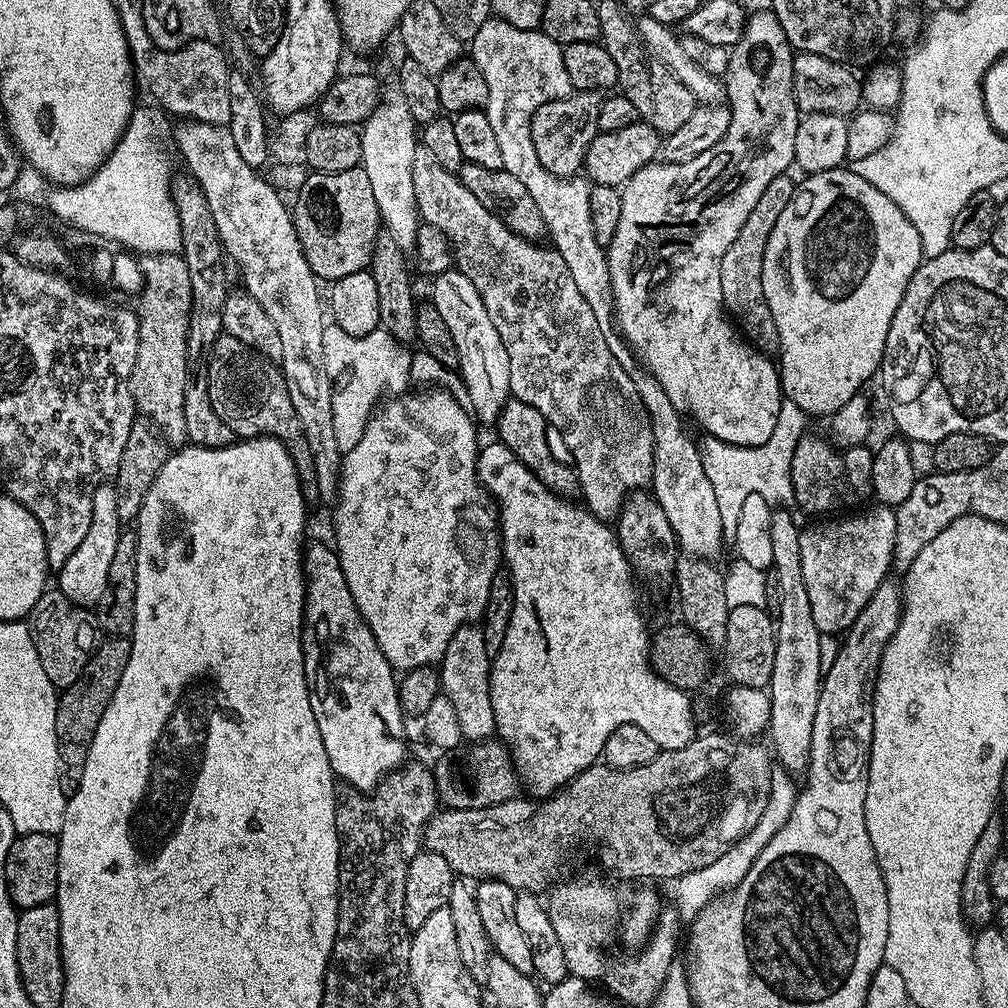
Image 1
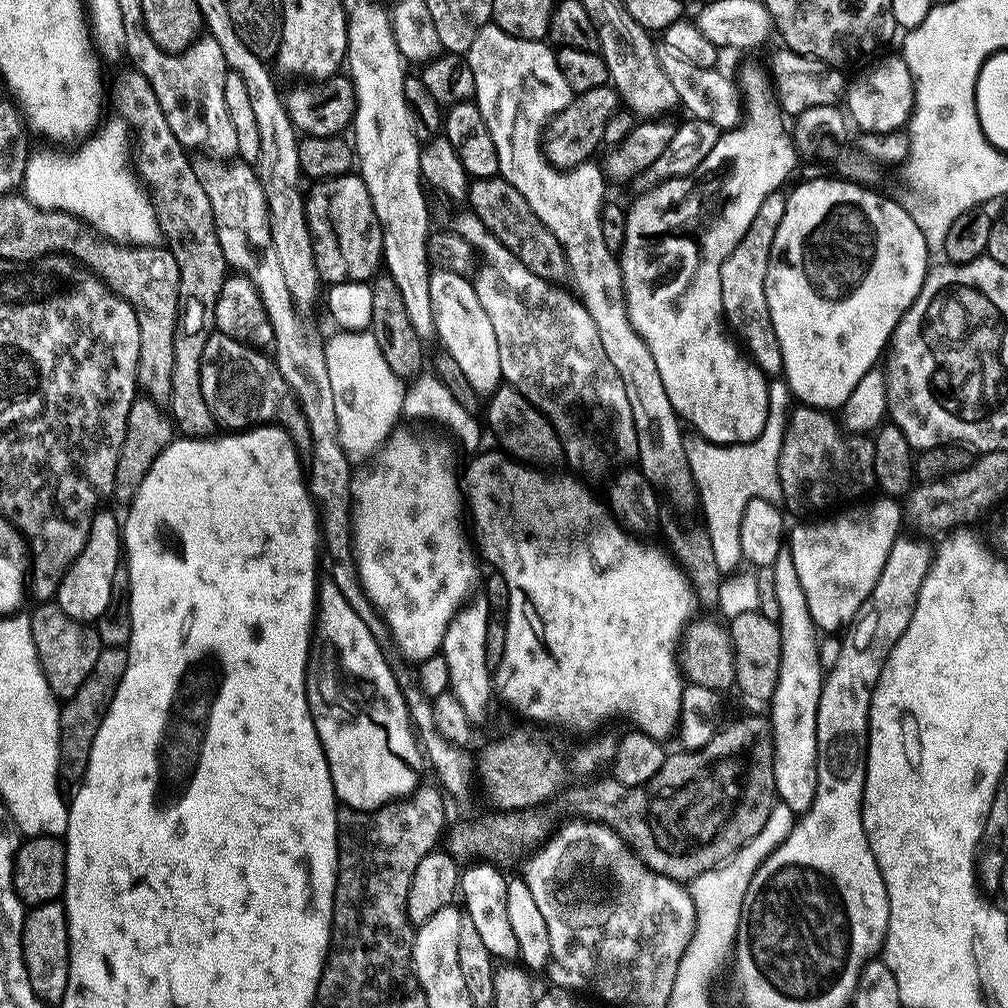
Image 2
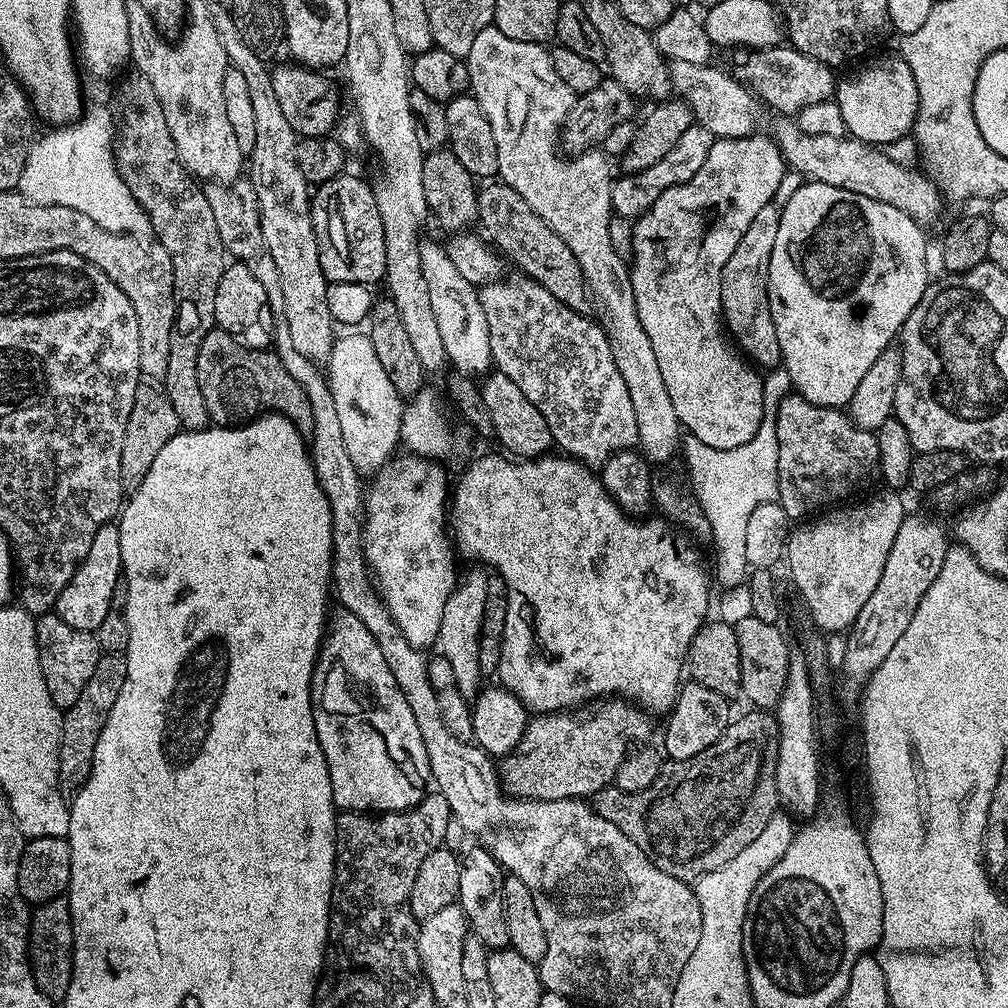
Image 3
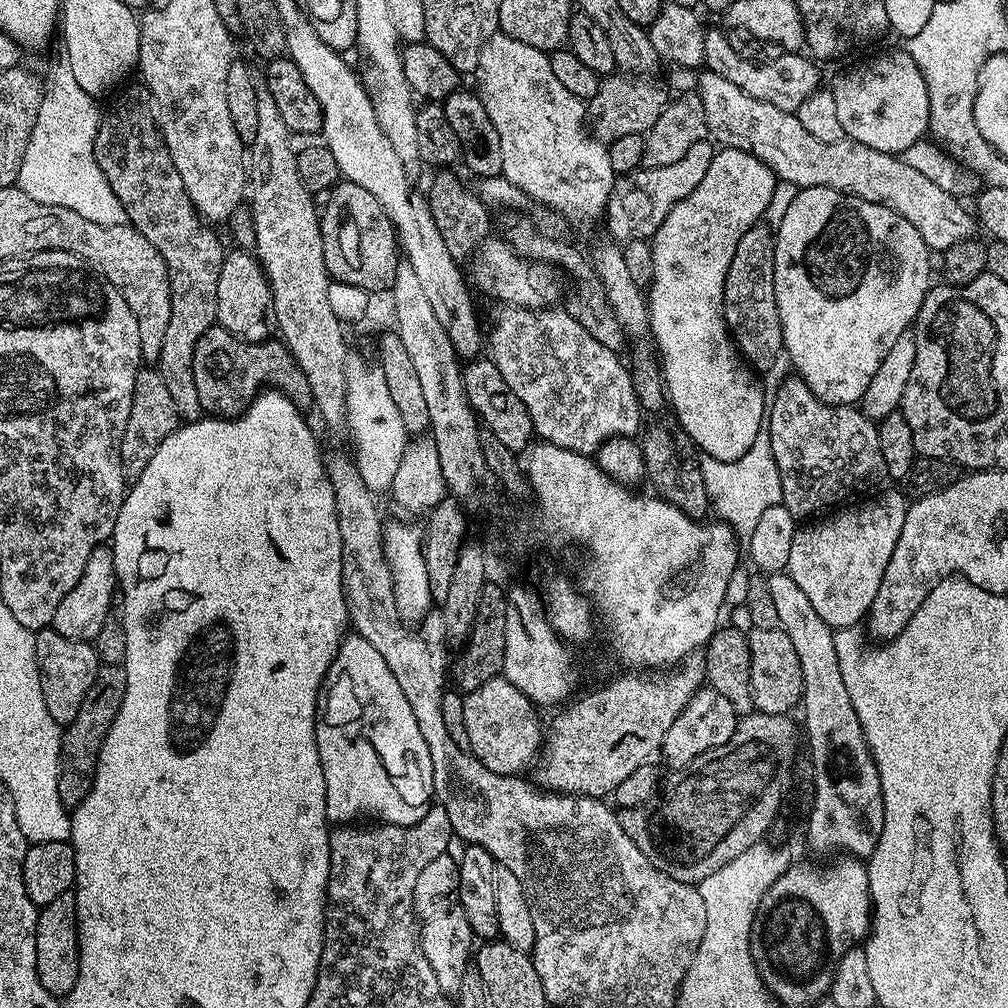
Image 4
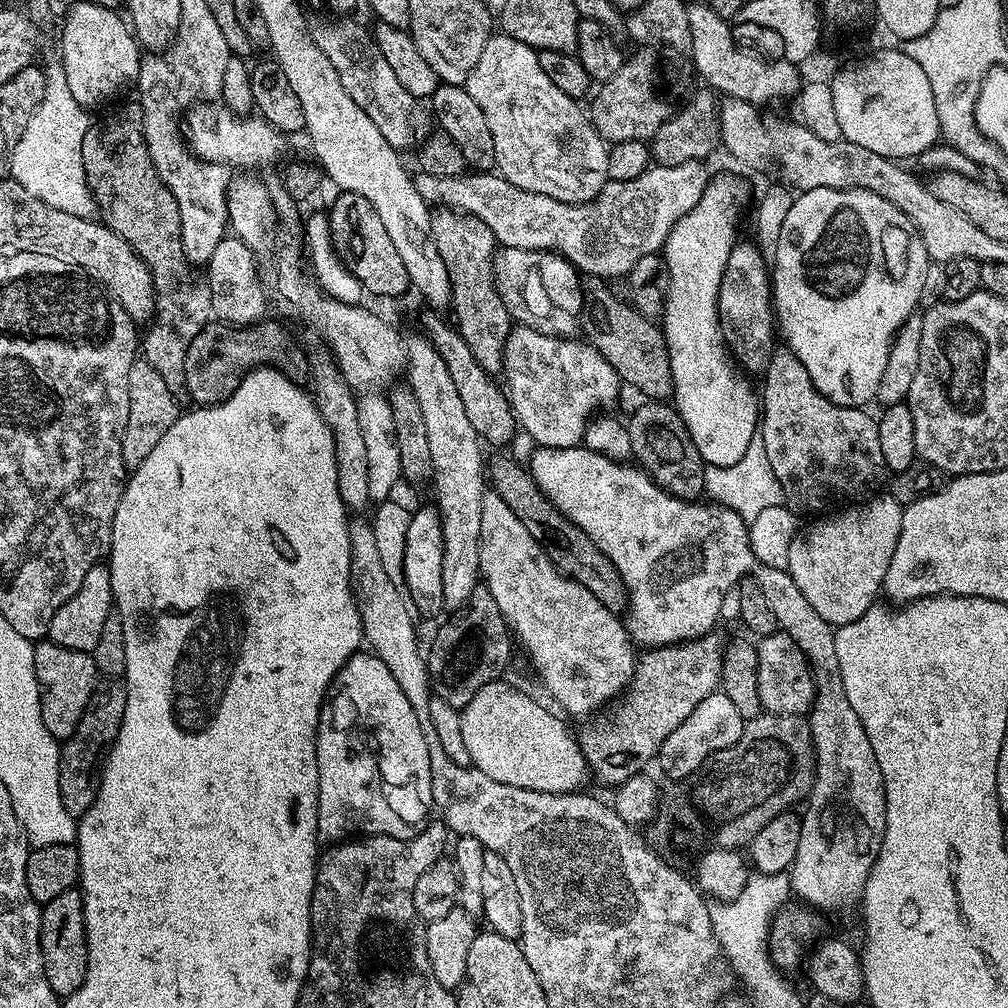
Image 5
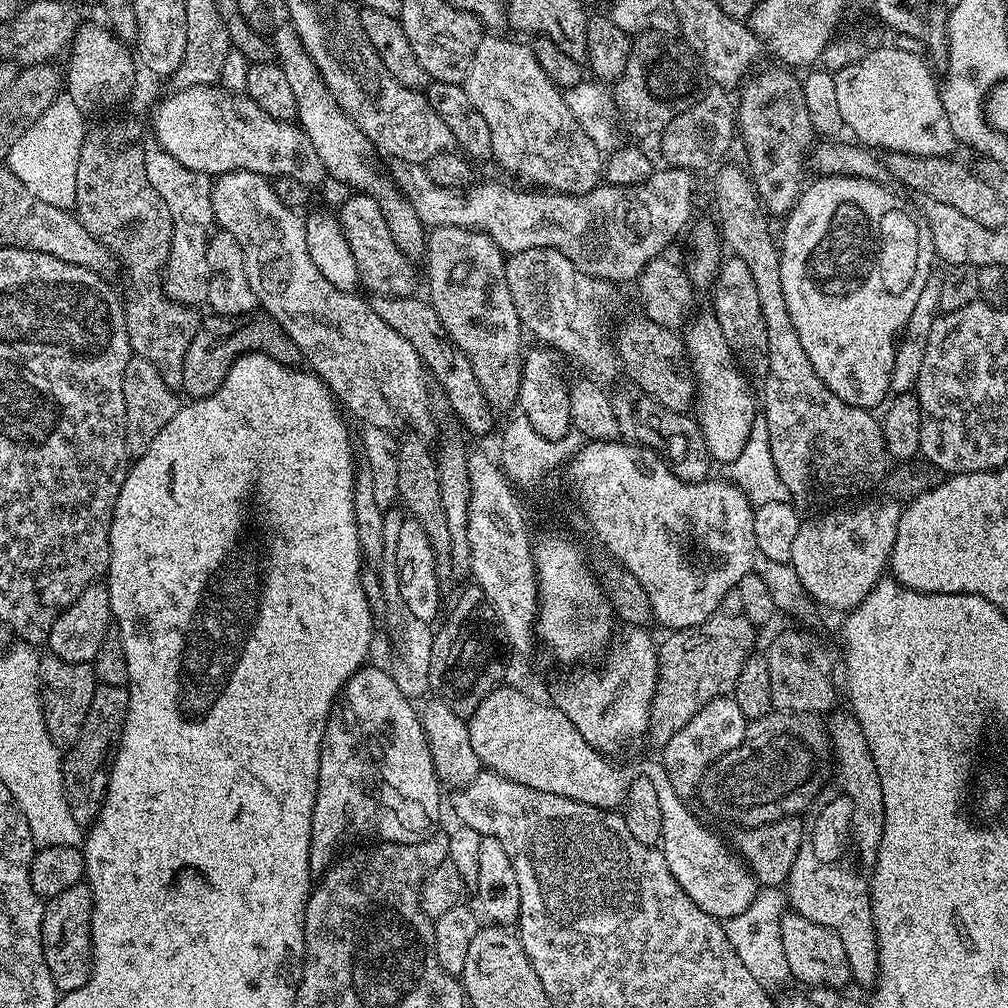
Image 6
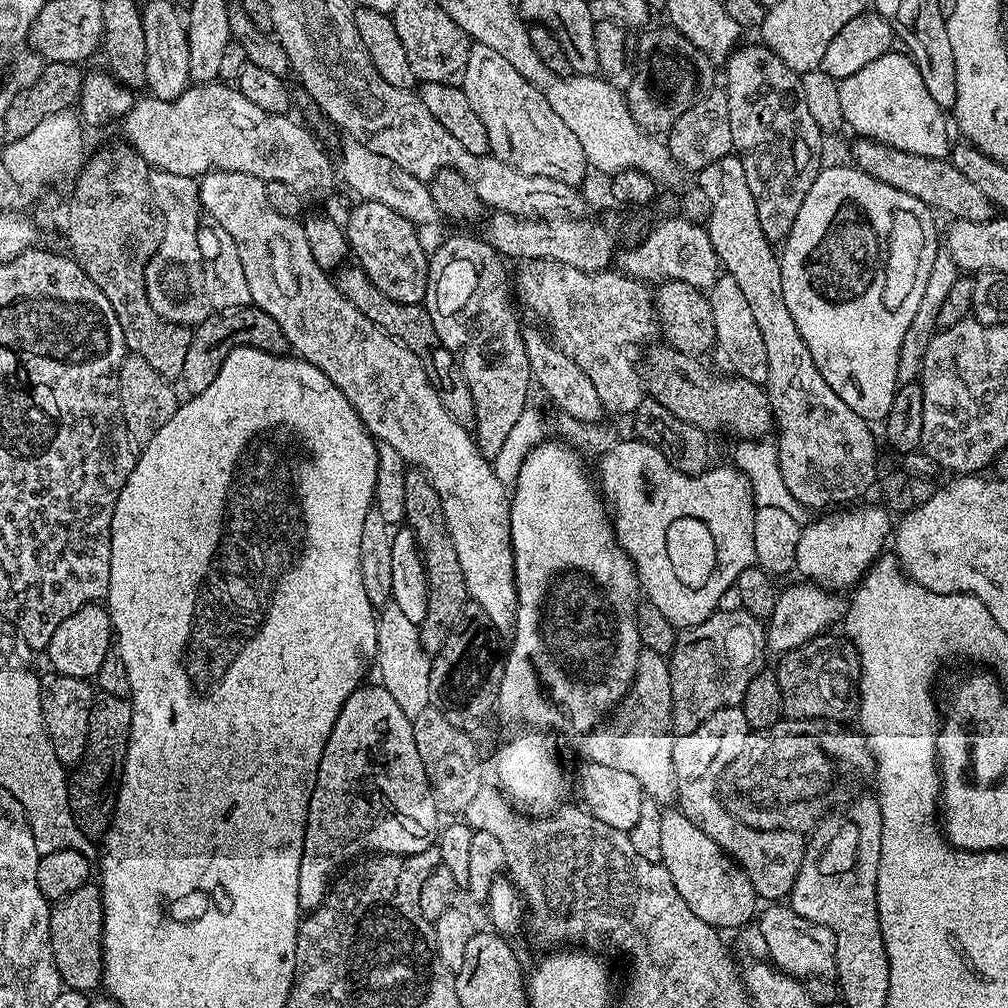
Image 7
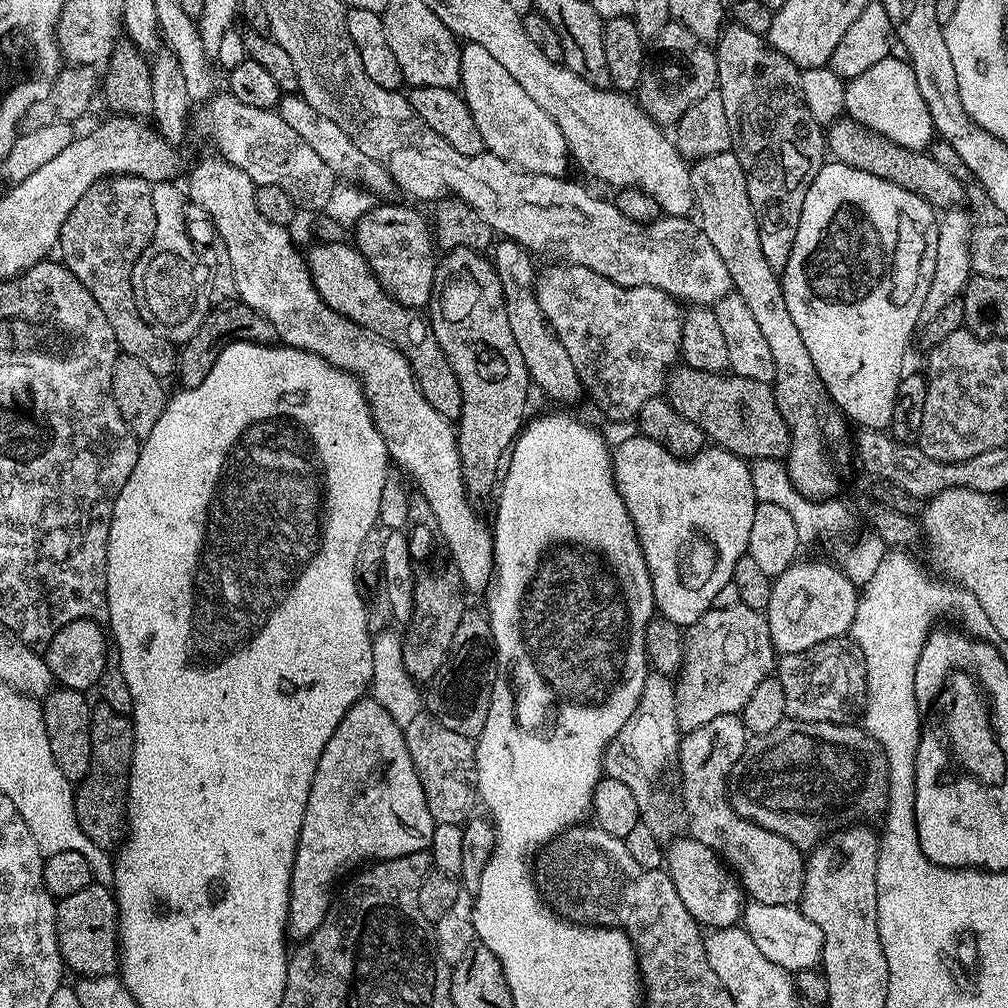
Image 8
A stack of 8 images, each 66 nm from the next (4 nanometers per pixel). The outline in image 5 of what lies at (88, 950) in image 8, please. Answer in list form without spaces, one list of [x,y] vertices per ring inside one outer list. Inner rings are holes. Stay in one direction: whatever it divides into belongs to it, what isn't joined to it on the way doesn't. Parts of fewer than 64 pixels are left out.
[[[76,888],[58,894],[58,898],[50,898],[50,902],[41,907],[40,953],[44,977],[58,998],[74,994],[74,990],[82,986],[88,969],[88,951],[84,930],[84,897]]]

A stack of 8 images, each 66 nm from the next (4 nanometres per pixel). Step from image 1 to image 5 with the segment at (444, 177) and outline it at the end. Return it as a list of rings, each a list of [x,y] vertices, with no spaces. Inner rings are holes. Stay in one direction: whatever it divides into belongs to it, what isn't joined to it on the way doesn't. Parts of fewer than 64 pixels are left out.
[[[524,322],[517,323],[505,340],[502,372],[508,375],[506,391],[519,425],[541,448],[577,447],[585,439],[592,411],[620,396],[622,381],[614,366],[594,345],[580,340],[559,340],[548,332],[527,328]]]

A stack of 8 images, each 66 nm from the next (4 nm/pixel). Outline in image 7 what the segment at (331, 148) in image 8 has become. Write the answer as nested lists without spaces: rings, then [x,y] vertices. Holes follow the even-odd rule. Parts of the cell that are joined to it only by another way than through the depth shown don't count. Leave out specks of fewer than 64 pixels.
[[[348,138],[344,142],[340,148],[340,160],[338,156],[338,176],[339,179],[340,176],[344,179],[344,184],[350,191],[357,192],[360,200],[382,202],[382,206],[390,206],[390,210],[402,214],[402,218],[417,226],[432,224],[438,220],[434,198],[423,179],[407,173],[389,158],[376,154],[356,140]]]

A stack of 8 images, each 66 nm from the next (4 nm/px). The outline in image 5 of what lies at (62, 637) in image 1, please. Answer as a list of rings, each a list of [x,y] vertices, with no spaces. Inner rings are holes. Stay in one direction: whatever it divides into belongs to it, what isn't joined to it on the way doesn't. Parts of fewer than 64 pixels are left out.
[[[45,638],[34,647],[34,666],[40,687],[42,718],[52,737],[58,742],[69,740],[82,722],[82,714],[90,702],[90,694],[98,683],[98,671],[93,657],[87,652],[64,648]]]

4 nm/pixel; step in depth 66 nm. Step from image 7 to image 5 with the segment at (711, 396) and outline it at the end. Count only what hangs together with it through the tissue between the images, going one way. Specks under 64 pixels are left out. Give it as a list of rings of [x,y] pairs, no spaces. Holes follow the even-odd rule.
[[[585,275],[582,280],[584,302],[582,317],[588,331],[587,343],[605,356],[625,385],[633,384],[640,392],[649,392],[655,401],[664,402],[672,395],[672,371],[668,347],[659,323],[651,324],[640,312],[623,308],[600,276]]]

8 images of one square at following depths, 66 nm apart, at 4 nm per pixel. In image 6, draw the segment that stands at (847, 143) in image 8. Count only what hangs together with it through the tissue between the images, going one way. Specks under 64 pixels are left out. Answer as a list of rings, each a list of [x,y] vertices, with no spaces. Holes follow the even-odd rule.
[[[889,152],[883,157],[882,163],[889,177],[892,175],[904,188],[913,188],[924,200],[946,202],[946,206],[954,206],[954,210],[966,214],[966,218],[974,218],[978,226],[999,228],[1005,223],[1003,212],[1006,212],[1006,208],[1000,203],[998,194],[994,194],[986,182],[977,178],[971,167],[963,168],[956,158]]]

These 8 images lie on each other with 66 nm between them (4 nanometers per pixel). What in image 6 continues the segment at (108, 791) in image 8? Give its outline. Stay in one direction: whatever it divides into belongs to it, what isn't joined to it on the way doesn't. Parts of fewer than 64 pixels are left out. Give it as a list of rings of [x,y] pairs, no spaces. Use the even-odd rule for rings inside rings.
[[[97,683],[94,698],[90,698],[90,710],[86,710],[82,734],[78,734],[78,742],[74,742],[74,746],[63,753],[62,778],[66,802],[70,806],[70,814],[74,814],[74,822],[81,826],[91,826],[102,810],[108,793],[108,773],[112,759],[120,749],[127,713],[127,687]]]

